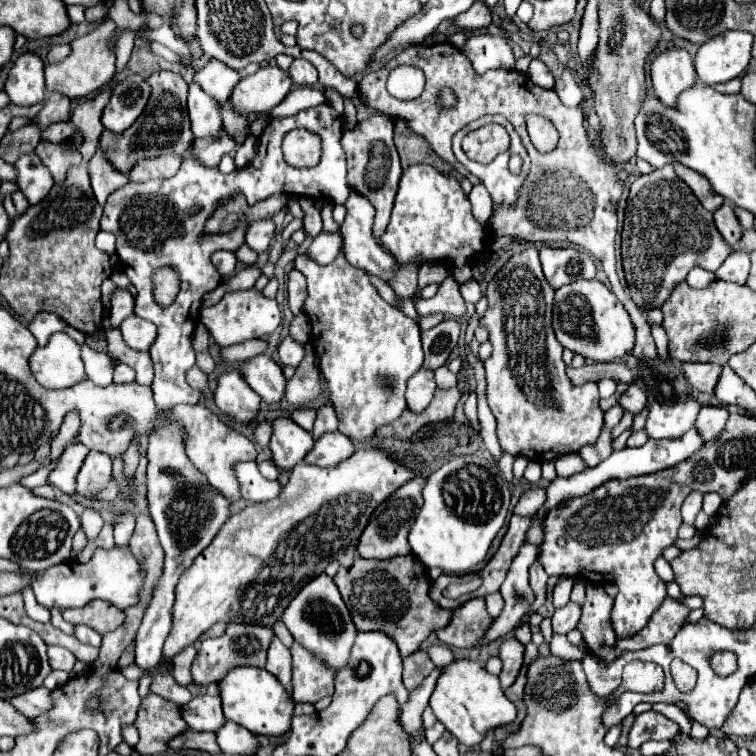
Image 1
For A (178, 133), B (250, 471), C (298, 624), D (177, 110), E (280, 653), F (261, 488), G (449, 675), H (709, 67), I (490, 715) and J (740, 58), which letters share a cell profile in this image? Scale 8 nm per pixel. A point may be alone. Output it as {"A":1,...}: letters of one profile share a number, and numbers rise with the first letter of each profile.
{"A":1,"B":2,"C":3,"D":1,"E":4,"F":2,"G":5,"H":6,"I":5,"J":6}

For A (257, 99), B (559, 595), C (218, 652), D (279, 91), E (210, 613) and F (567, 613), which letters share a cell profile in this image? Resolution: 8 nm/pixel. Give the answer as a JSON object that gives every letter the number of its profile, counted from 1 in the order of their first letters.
{"A":1,"B":2,"C":3,"D":1,"E":4,"F":5}

